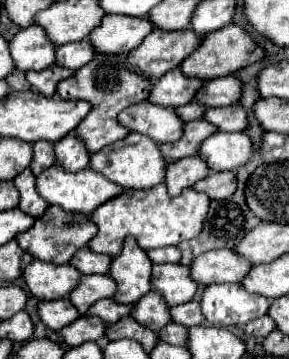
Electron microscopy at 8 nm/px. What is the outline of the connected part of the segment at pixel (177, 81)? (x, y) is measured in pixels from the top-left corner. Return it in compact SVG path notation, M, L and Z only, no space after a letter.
M179 68L167 72L165 76L161 76L151 92L149 92L149 102L163 106L163 108L177 108L183 106L187 102L193 100L195 92L201 88L203 80L195 80L195 78L185 78Z

